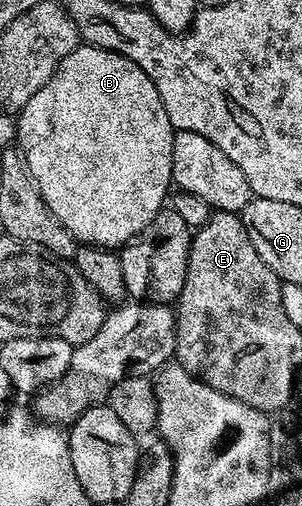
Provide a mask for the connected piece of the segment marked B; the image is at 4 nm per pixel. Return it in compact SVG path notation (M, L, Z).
M80 46L72 50L72 54L68 54L68 58L60 62L52 78L48 78L48 82L44 82L44 86L40 86L40 90L36 90L32 98L28 98L21 112L17 113L16 120L18 120L16 147L26 160L27 170L32 174L48 210L52 210L60 226L64 226L64 230L68 230L68 234L72 234L79 245L121 249L131 240L141 236L143 230L152 222L152 218L156 218L156 214L161 212L167 203L172 192L172 142L176 130L168 118L168 110L164 110L164 102L160 102L160 94L156 94L156 86L152 86L152 78L148 78L148 74L144 74L144 70L136 66L136 62L103 48Z

